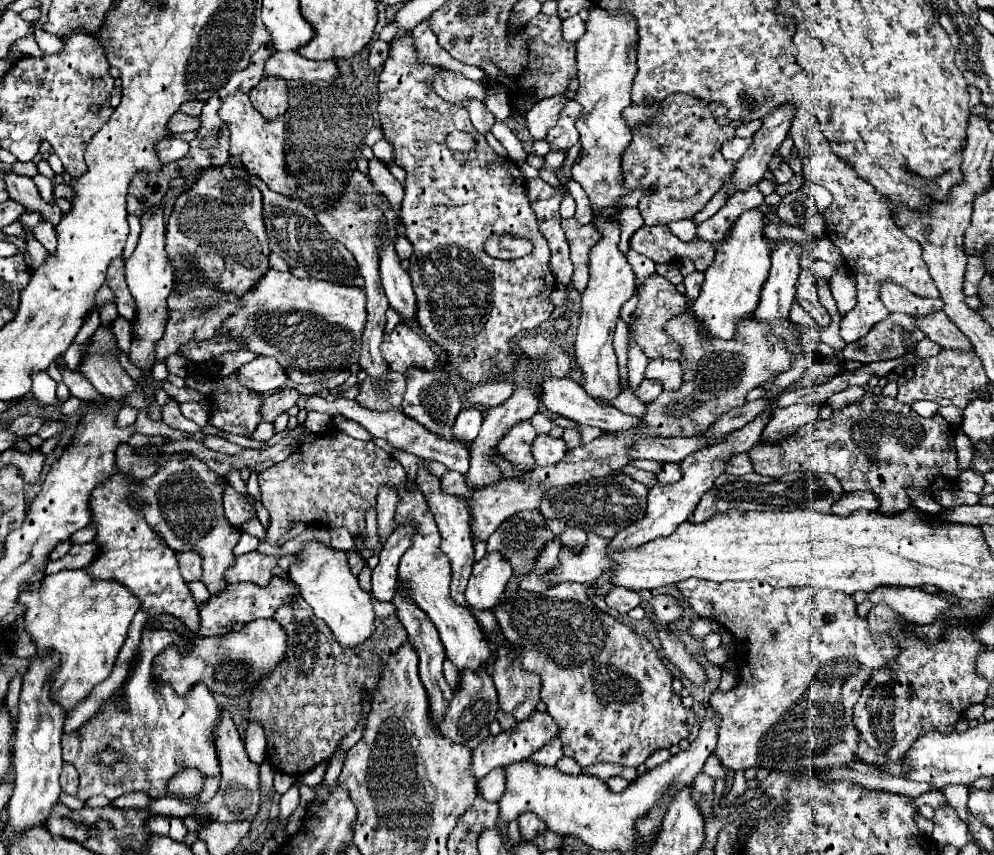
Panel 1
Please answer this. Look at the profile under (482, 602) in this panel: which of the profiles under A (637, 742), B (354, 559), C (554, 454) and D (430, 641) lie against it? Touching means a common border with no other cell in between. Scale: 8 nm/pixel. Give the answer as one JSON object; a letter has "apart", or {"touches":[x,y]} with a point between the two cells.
{"A":{"touches":[497,602]},"B":"apart","C":"apart","D":"apart"}

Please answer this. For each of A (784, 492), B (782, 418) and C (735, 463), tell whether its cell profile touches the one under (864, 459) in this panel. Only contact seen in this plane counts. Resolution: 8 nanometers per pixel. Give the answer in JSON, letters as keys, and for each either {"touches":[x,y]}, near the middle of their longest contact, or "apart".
{"A":{"touches":[803,472]},"B":{"touches":[788,435]},"C":{"touches":[751,461]}}

